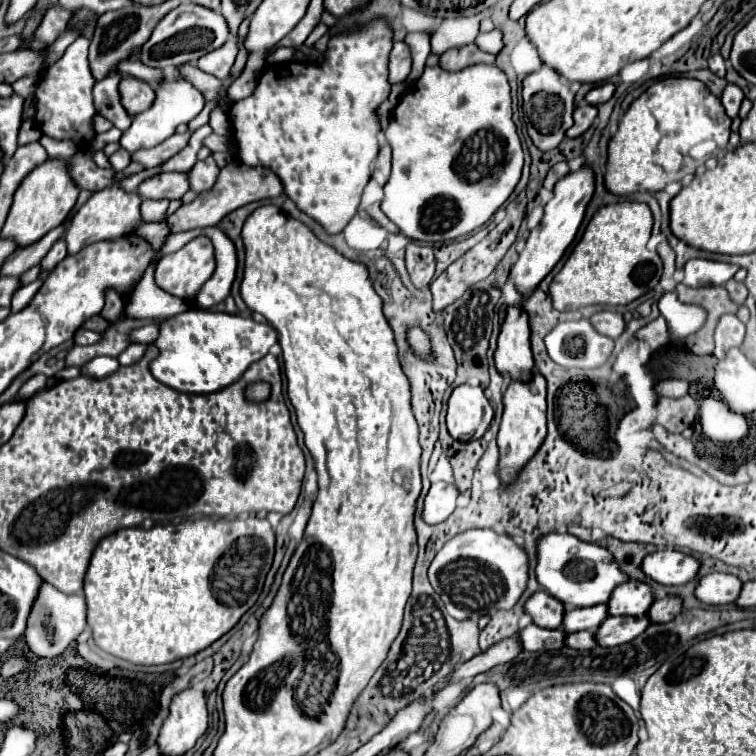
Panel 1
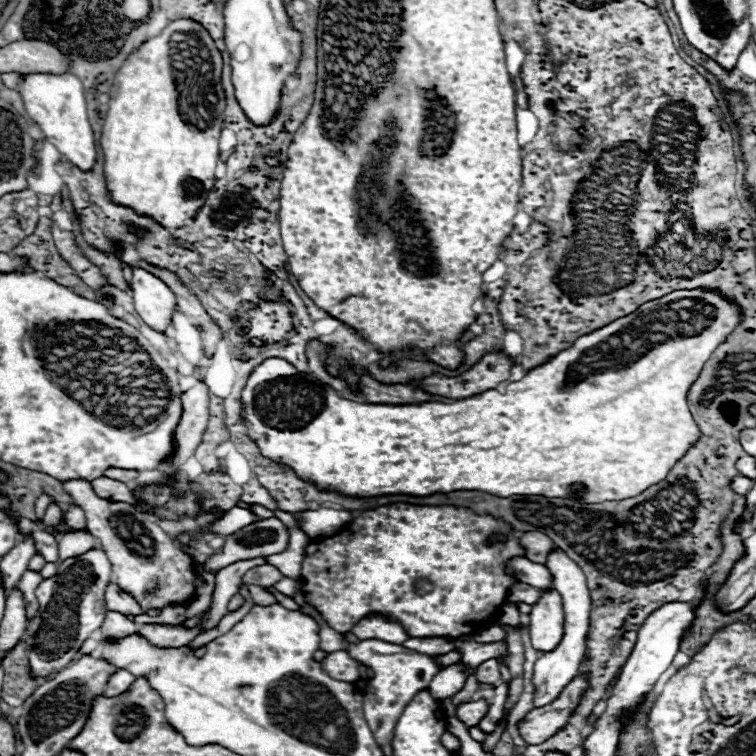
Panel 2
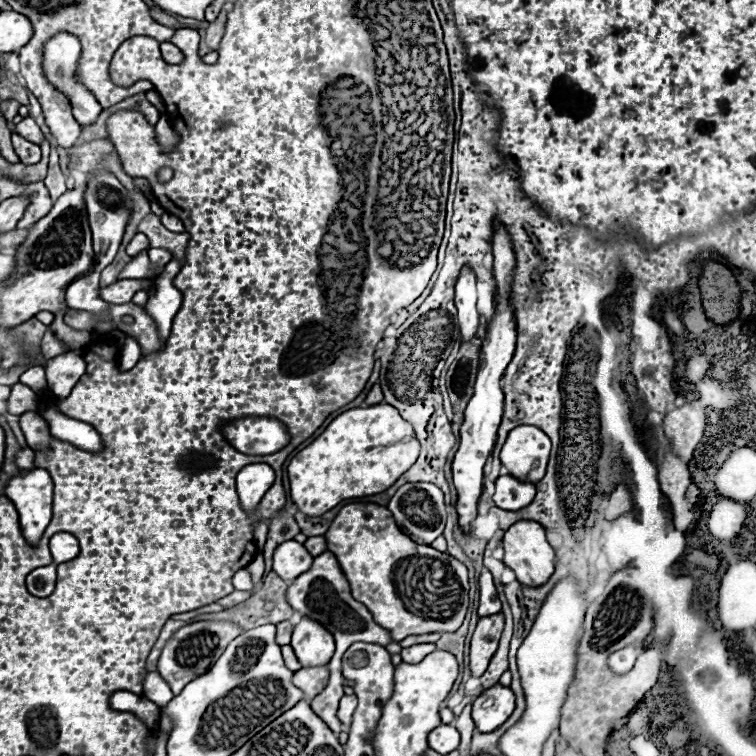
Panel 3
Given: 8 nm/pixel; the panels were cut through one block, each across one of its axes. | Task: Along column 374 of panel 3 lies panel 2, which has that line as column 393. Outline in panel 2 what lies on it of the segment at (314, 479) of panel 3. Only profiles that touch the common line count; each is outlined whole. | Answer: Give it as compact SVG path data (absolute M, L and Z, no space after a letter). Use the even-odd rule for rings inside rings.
M676 290L658 300L650 300L642 304L636 312L610 322L608 326L594 330L576 340L574 346L564 352L552 356L548 362L532 368L518 382L508 382L506 388L492 388L462 400L454 402L422 402L422 404L358 404L338 396L334 388L314 380L310 374L298 372L292 364L286 364L280 358L264 360L250 374L246 388L242 390L244 418L250 424L250 438L258 444L262 456L268 456L276 462L288 464L294 472L304 480L314 480L322 490L336 490L348 496L384 496L384 494L412 494L412 496L428 496L434 492L452 492L452 490L480 490L500 498L508 498L514 494L528 496L548 496L548 498L576 498L578 502L598 504L606 500L624 500L644 492L648 486L664 480L668 470L684 456L684 452L694 444L700 436L698 426L688 410L686 392L690 384L700 374L704 362L710 358L714 348L736 328L738 312L734 306L726 304L718 294L706 290Z

